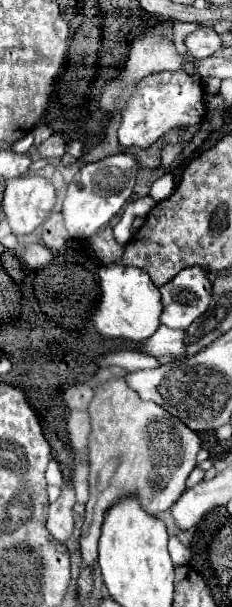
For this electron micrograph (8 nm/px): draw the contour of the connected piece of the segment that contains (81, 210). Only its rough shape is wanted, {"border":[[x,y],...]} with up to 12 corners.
{"border":[[126,152],[82,166],[62,202],[72,238],[90,238],[128,202]]}

